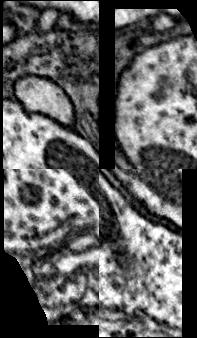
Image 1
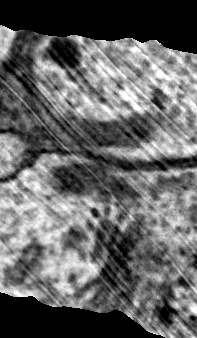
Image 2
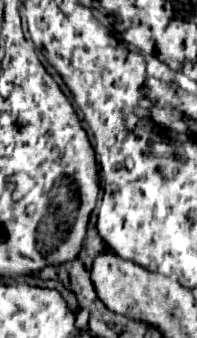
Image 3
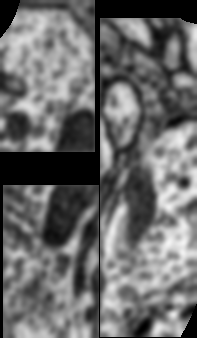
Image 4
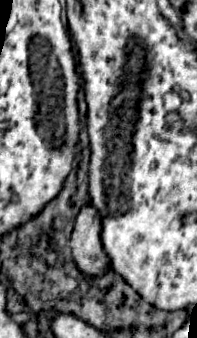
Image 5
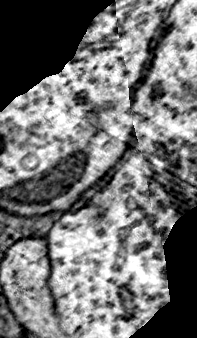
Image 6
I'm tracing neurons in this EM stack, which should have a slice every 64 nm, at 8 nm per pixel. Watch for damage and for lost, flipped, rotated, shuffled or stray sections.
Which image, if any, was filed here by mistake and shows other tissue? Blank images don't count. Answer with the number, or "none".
none

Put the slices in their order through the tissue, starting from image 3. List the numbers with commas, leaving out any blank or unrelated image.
3, 6, 2, 4, 1, 5

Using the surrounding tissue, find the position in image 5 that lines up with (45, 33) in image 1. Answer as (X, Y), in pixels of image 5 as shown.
(44, 306)

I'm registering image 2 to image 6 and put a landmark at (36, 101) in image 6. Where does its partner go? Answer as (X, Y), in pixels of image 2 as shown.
(125, 65)

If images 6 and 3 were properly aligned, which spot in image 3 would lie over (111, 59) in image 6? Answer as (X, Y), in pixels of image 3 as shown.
(4, 84)

